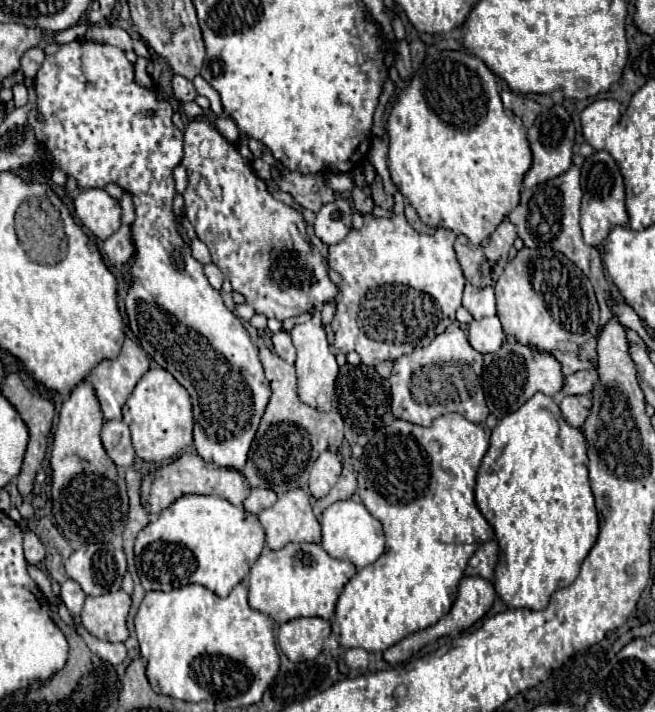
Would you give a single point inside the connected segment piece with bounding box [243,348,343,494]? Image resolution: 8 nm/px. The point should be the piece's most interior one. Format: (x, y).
(291, 436)

